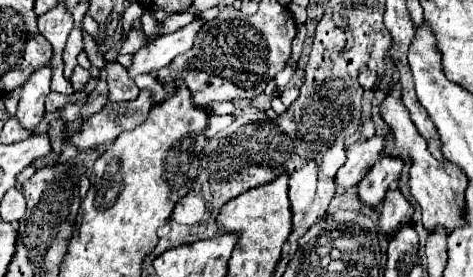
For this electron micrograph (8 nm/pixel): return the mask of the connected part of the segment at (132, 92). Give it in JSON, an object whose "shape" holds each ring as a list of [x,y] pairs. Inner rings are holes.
{"shape":[[[114,61],[114,63],[108,63],[106,65],[106,73],[108,73],[108,89],[110,89],[108,99],[110,101],[120,103],[120,101],[132,101],[132,99],[138,97],[140,89],[128,77],[126,67],[122,67],[120,63]]]}

